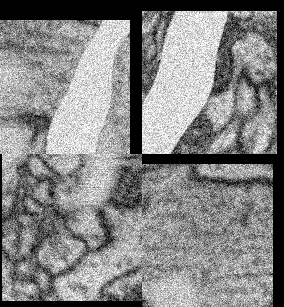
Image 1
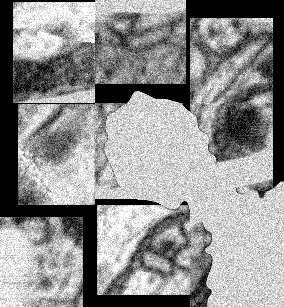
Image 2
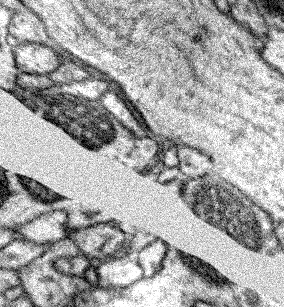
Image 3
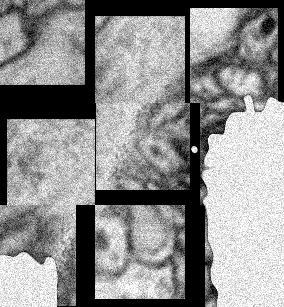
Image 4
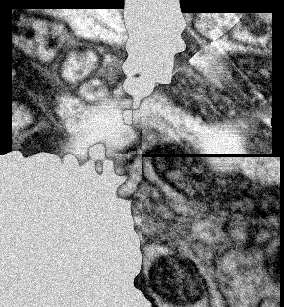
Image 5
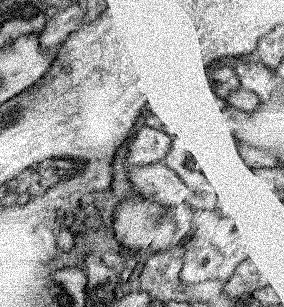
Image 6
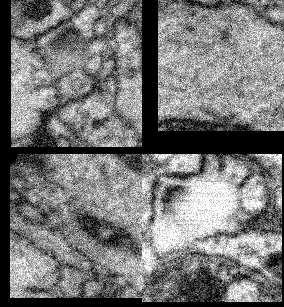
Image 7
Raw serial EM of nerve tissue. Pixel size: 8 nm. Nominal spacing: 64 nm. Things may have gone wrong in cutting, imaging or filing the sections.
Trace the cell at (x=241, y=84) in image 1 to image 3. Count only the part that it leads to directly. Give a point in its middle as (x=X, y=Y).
(x=50, y=227)

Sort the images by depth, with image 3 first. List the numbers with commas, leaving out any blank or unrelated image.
3, 1, 4, 7, 6, 2, 5

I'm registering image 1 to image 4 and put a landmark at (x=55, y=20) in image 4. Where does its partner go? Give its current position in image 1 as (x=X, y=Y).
(x=154, y=172)

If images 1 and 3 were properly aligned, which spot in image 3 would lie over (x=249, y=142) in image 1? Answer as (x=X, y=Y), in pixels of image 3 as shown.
(x=22, y=251)

